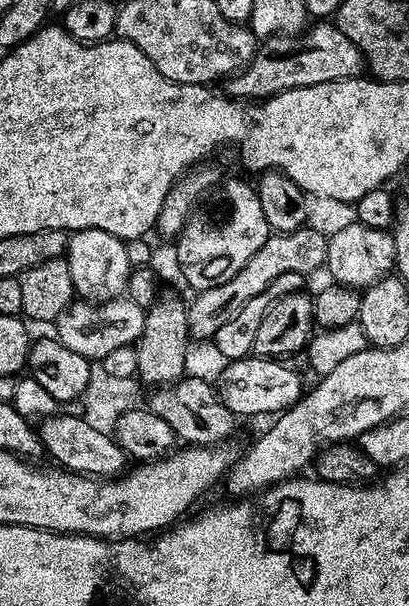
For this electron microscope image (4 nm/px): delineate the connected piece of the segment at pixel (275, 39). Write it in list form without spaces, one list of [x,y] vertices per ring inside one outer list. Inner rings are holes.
[[[314,22],[296,36],[267,36],[258,45],[258,53],[251,58],[245,68],[234,73],[225,81],[225,95],[233,96],[235,100],[249,100],[261,102],[267,96],[275,96],[281,92],[287,92],[293,88],[307,88],[324,82],[336,82],[337,80],[352,80],[363,71],[364,61],[362,51],[354,45],[352,38],[347,38],[337,23]]]

